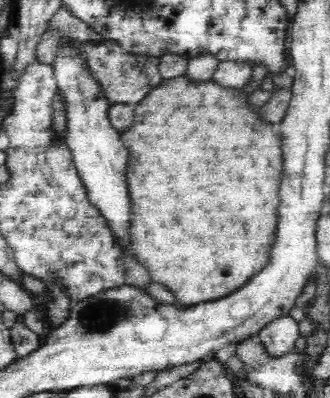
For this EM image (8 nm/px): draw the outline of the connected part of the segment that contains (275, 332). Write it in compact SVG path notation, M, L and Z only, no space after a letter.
M281 314L267 323L257 337L265 343L269 352L280 354L294 347L295 340L300 336L298 326L299 322L293 316Z

